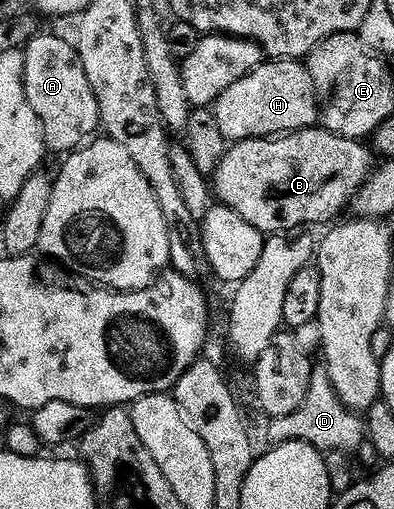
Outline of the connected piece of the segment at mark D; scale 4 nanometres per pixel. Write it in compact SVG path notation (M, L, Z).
M322 368L312 369L309 376L309 392L305 392L304 400L293 412L268 417L266 421L268 443L271 444L301 440L313 444L324 452L328 450L355 452L365 441L364 419L340 400L326 370Z

